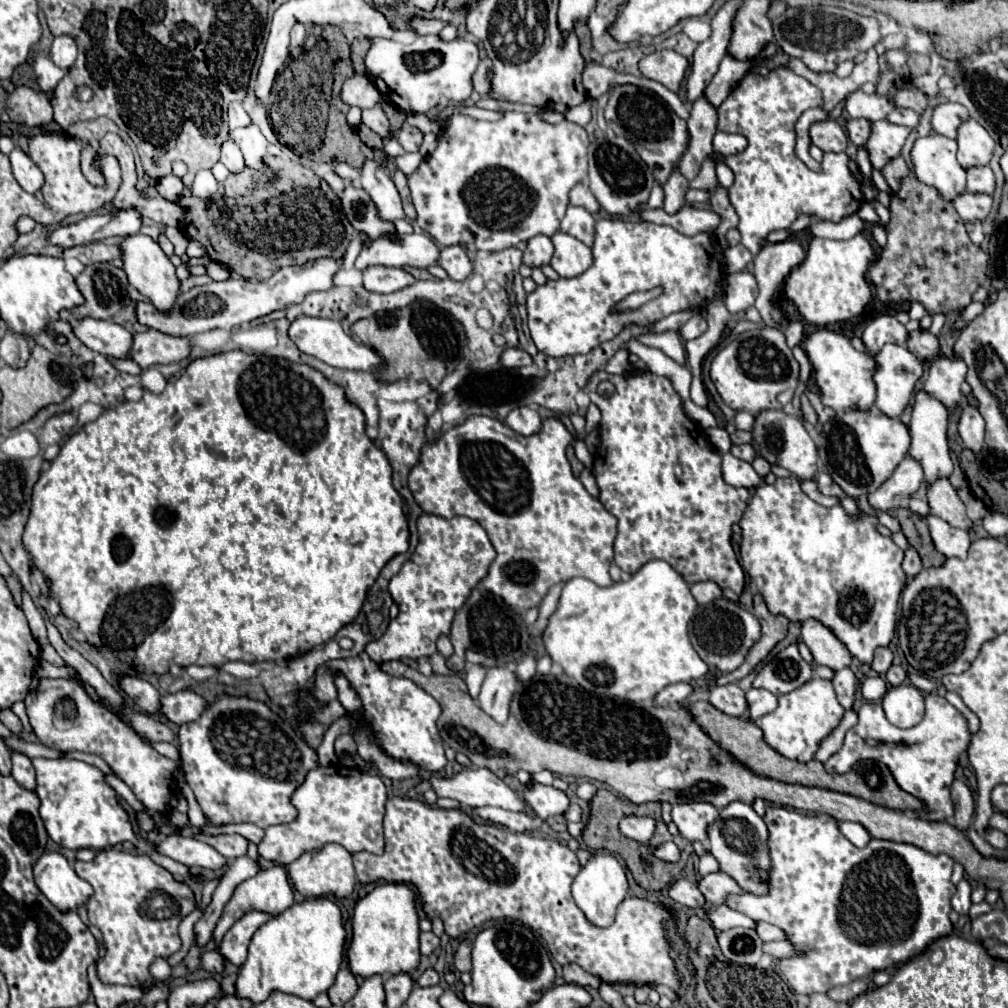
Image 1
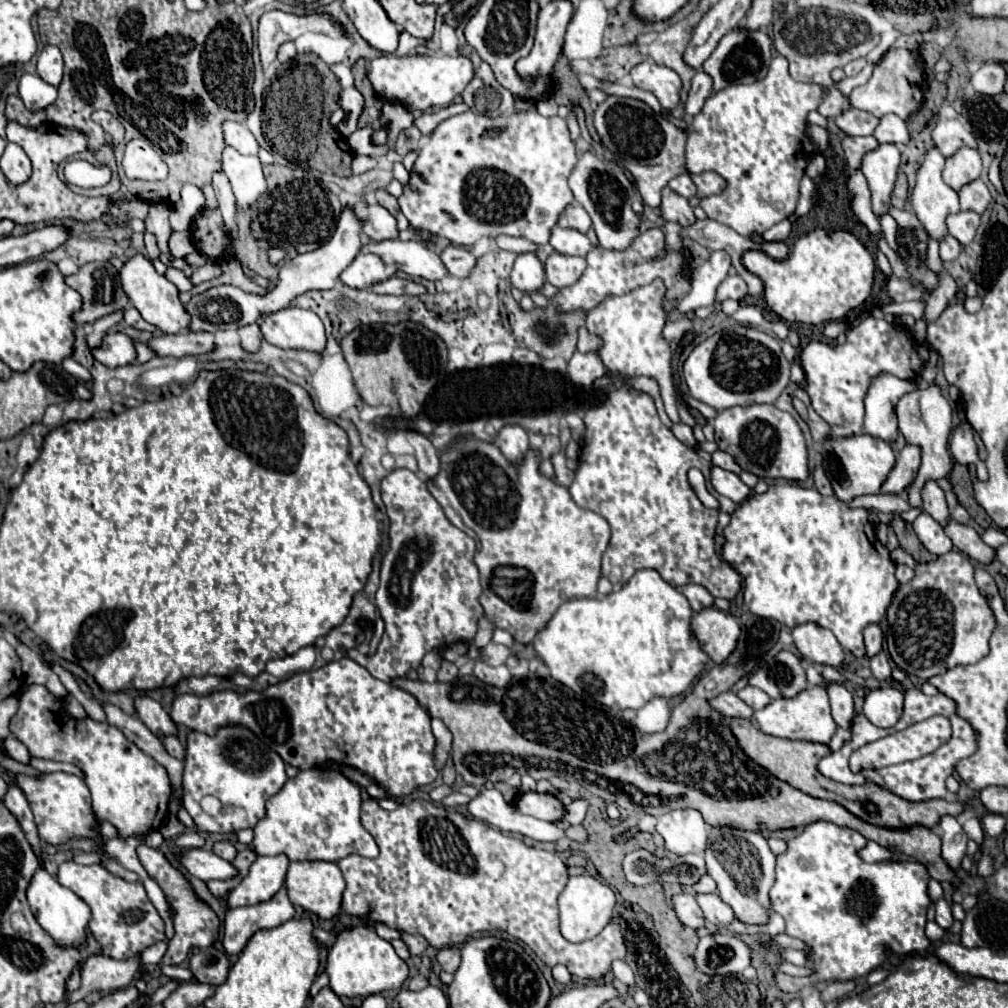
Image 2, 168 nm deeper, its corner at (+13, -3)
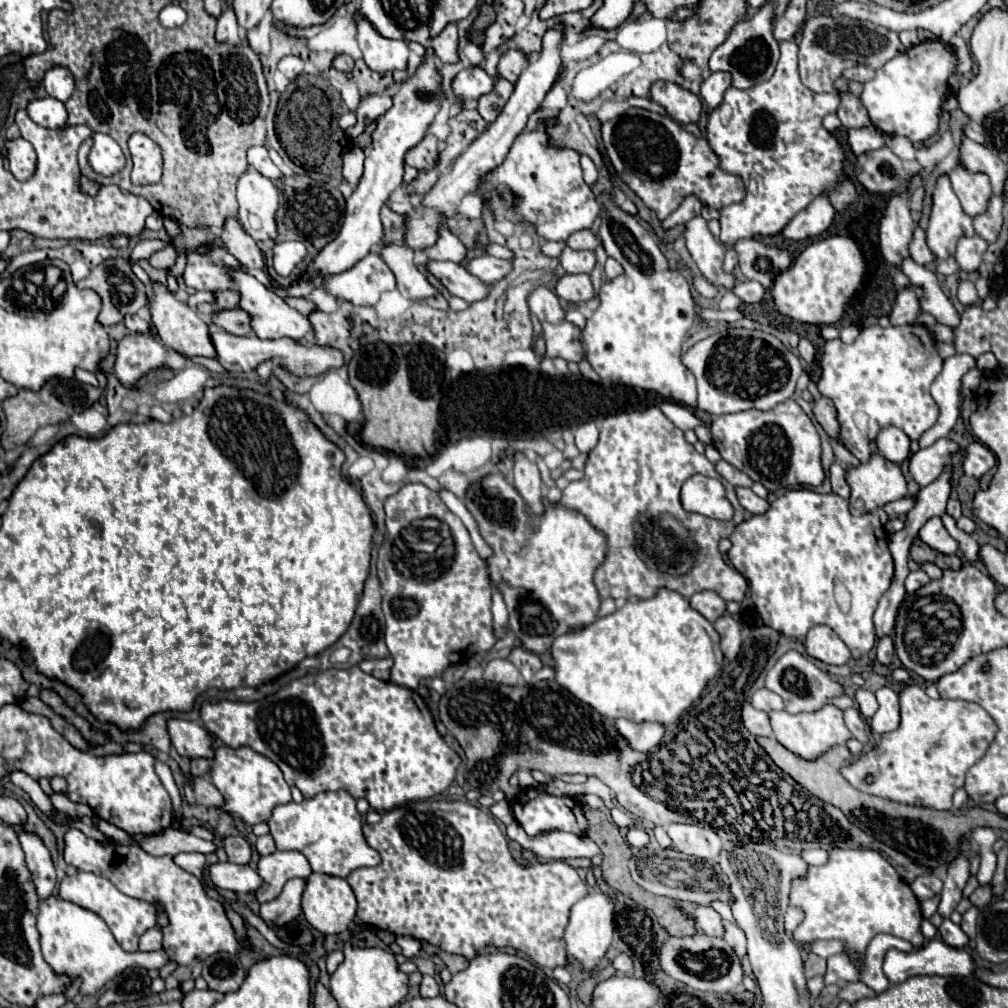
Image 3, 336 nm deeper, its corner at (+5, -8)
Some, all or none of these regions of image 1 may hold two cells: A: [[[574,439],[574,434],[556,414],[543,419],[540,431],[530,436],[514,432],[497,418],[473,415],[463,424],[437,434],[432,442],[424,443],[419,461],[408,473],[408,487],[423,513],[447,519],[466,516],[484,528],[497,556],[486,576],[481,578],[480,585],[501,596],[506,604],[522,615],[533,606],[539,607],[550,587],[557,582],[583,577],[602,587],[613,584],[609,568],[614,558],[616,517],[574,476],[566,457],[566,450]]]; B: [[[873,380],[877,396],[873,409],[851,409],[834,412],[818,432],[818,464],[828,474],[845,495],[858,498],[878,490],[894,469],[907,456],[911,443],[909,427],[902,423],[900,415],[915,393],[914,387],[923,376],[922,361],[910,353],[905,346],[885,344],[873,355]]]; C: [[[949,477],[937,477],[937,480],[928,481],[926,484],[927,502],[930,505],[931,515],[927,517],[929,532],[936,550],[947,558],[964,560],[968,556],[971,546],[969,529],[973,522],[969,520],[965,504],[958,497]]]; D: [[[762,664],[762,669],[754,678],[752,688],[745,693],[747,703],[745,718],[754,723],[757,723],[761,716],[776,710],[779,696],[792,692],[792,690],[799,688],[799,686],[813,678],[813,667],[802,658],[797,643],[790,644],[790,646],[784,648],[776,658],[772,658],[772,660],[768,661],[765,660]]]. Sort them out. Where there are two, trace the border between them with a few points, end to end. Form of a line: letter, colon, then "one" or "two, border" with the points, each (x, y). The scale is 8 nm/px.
A: one
B: two, border (873, 408), (891, 417), (899, 417)
C: two, border (931, 515), (938, 515), (955, 527), (962, 527), (968, 531)
D: two, border (752, 687), (767, 689), (777, 697)

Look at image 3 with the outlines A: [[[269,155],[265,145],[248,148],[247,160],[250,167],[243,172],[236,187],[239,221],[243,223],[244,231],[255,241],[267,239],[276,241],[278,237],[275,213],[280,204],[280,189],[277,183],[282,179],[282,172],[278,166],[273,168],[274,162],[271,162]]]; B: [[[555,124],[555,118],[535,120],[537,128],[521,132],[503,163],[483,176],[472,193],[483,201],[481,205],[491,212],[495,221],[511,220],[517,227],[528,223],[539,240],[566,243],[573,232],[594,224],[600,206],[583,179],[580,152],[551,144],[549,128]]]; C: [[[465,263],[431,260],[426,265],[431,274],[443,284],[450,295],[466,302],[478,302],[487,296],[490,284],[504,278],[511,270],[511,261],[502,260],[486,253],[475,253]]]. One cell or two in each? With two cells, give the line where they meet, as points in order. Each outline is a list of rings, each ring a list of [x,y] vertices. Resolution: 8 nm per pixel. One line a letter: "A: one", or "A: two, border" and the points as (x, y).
A: two, border (250, 167), (254, 167), (276, 183)
B: one
C: two, border (465, 263), (465, 268), (469, 272), (489, 285)

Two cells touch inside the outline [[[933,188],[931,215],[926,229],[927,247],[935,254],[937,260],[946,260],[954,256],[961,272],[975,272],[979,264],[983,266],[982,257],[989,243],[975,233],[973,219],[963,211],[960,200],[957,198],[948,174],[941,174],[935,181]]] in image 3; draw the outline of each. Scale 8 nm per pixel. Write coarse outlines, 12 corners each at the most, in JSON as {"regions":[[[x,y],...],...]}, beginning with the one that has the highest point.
{"regions":[[[948,174],[933,188],[927,247],[937,260],[954,256],[973,236]],[[961,236],[954,258],[961,272],[975,272],[989,243]]]}

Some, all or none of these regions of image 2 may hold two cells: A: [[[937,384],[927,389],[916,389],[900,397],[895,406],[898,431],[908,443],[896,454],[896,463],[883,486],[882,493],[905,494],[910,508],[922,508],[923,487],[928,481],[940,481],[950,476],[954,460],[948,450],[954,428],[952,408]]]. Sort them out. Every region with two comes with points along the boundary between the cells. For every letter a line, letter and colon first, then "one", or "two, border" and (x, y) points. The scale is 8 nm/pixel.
A: two, border (908, 444), (916, 445), (919, 448), (921, 457), (918, 471), (907, 487), (906, 493)

